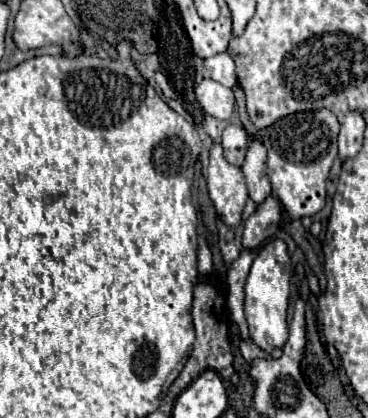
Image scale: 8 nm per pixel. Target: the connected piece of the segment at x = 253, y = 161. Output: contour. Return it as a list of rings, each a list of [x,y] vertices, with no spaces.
[[[252,140],[252,146],[248,146],[248,154],[242,164],[242,172],[246,176],[248,196],[254,200],[254,204],[262,204],[272,194],[272,186],[266,176],[266,150],[262,142]]]

